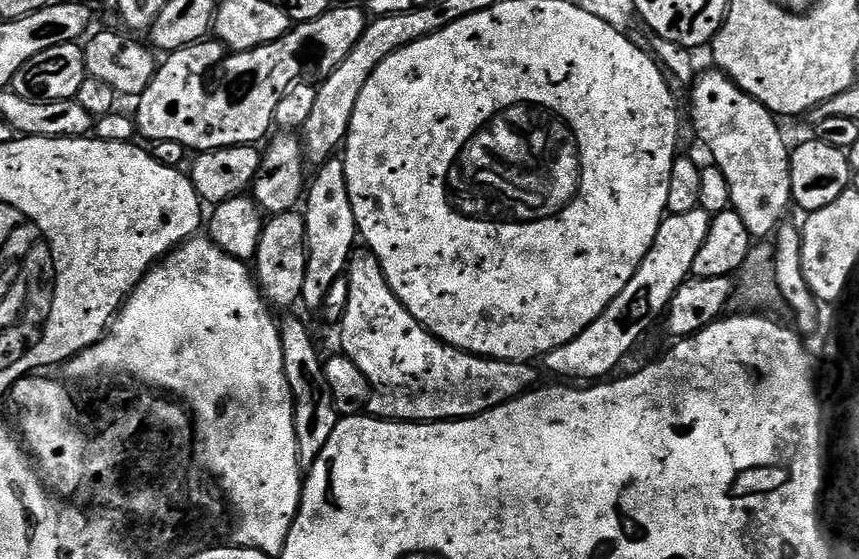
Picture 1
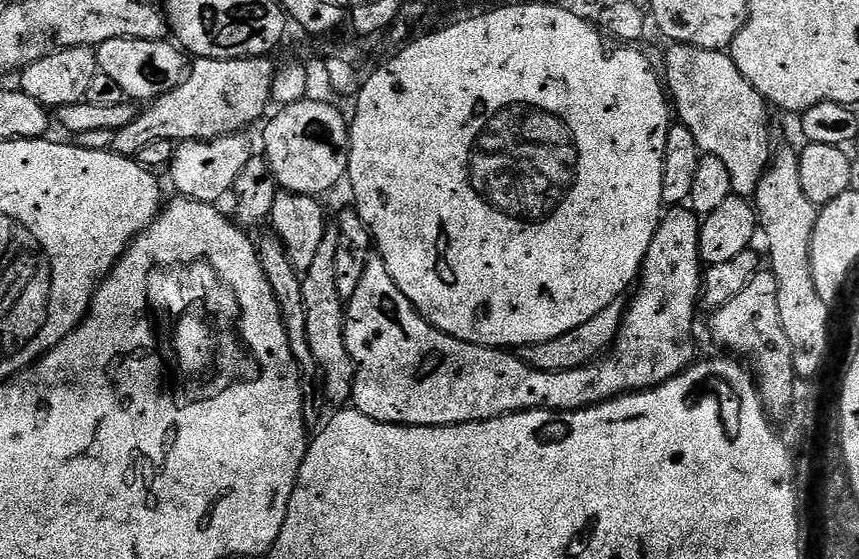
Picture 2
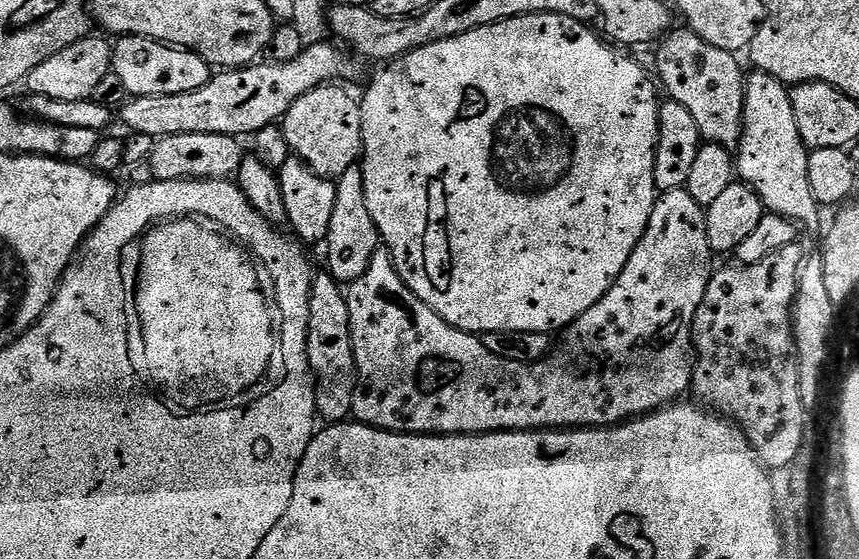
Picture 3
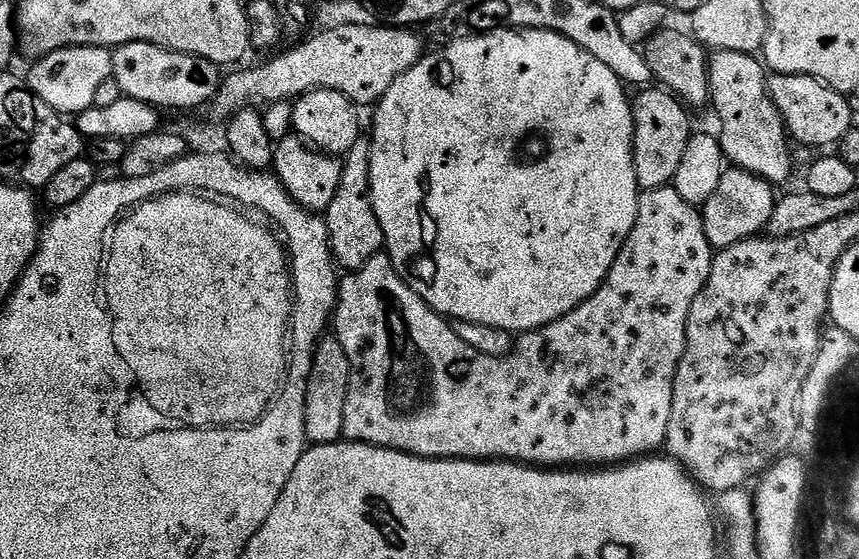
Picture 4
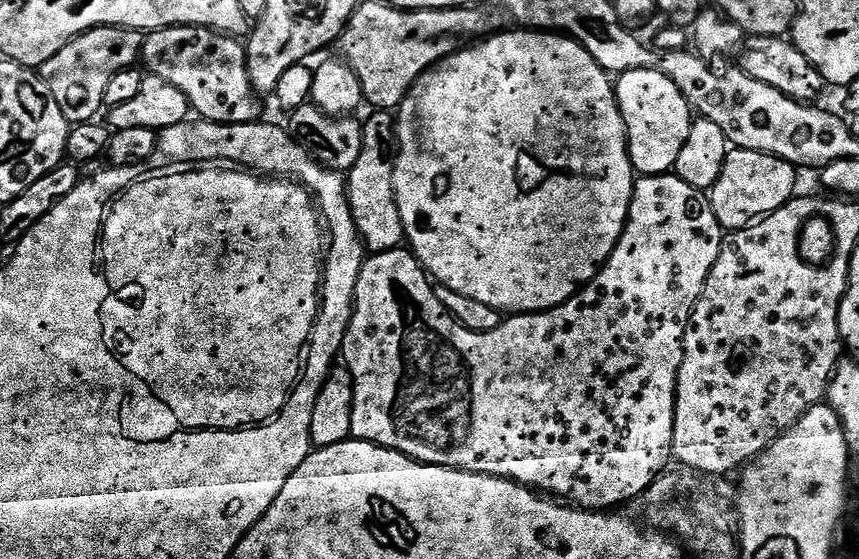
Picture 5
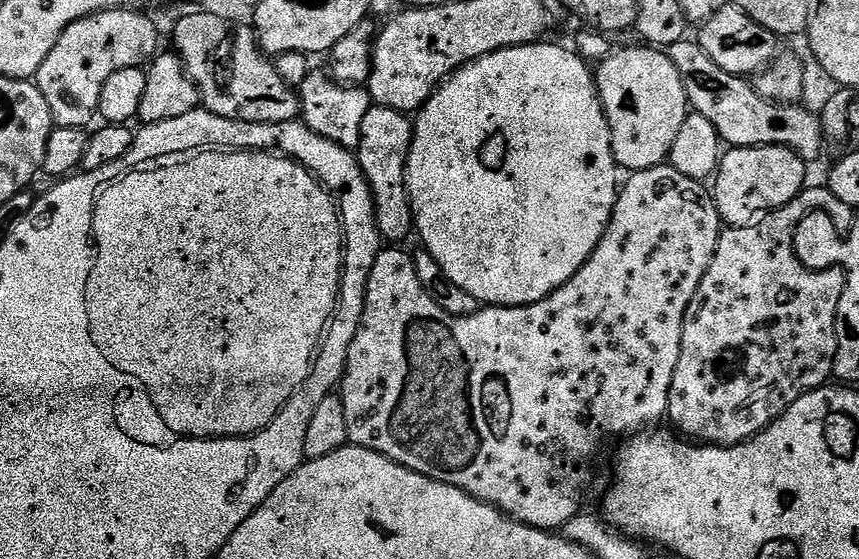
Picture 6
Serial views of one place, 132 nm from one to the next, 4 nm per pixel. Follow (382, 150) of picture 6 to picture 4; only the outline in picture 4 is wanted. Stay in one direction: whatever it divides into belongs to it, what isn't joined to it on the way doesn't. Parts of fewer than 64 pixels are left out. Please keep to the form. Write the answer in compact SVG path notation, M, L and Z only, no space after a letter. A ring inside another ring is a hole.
M361 138L354 142L354 146L343 157L342 182L338 186L338 194L334 194L334 202L330 202L326 213L329 228L329 242L335 263L348 272L356 272L370 258L381 255L384 248L382 226L374 214L370 186L370 154L371 143Z

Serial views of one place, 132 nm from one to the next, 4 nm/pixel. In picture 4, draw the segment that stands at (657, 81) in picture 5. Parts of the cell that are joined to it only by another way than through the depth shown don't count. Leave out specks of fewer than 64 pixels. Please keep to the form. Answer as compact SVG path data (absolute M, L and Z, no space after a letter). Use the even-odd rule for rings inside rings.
M649 87L640 97L635 97L632 117L636 120L634 158L636 173L641 189L662 188L671 185L682 163L682 154L694 134L694 127L688 121L689 109L677 97L659 87Z

